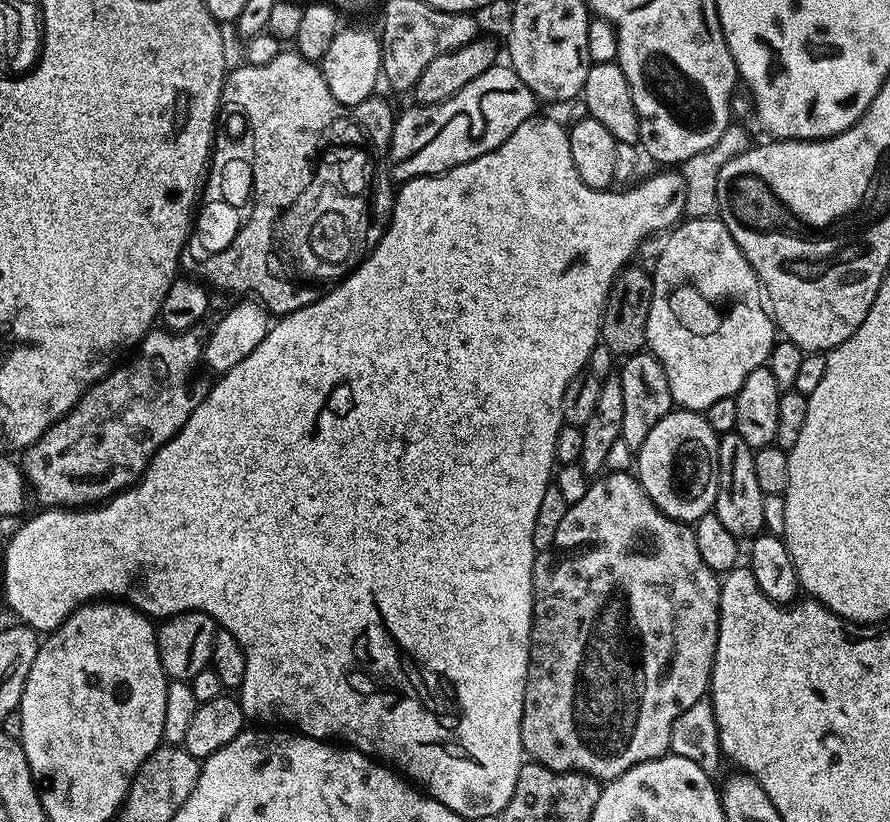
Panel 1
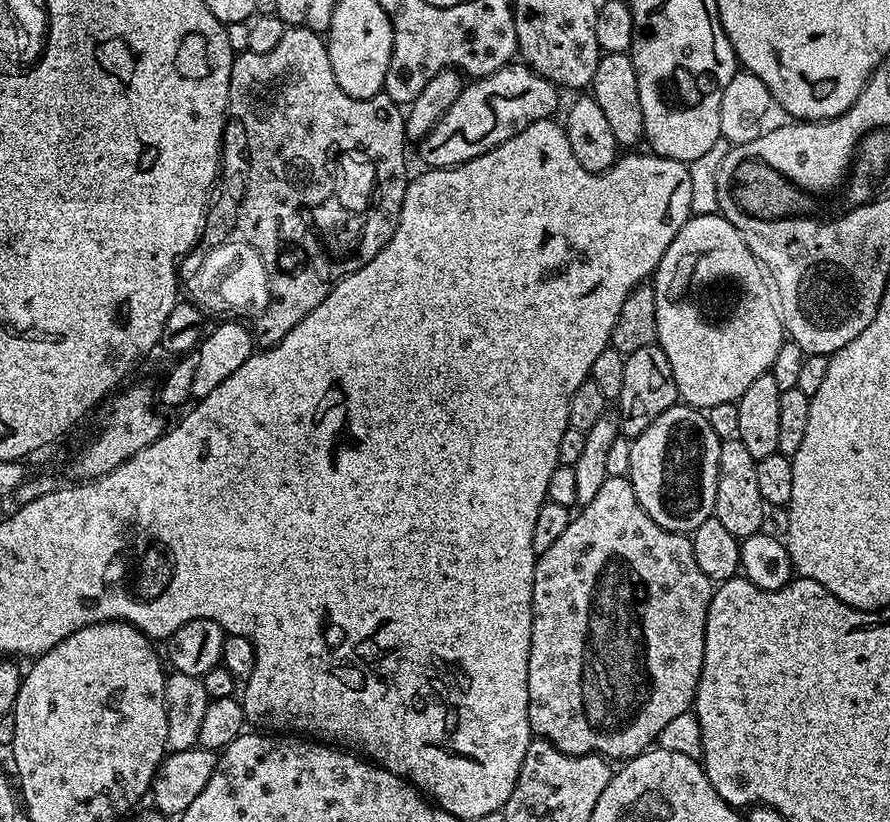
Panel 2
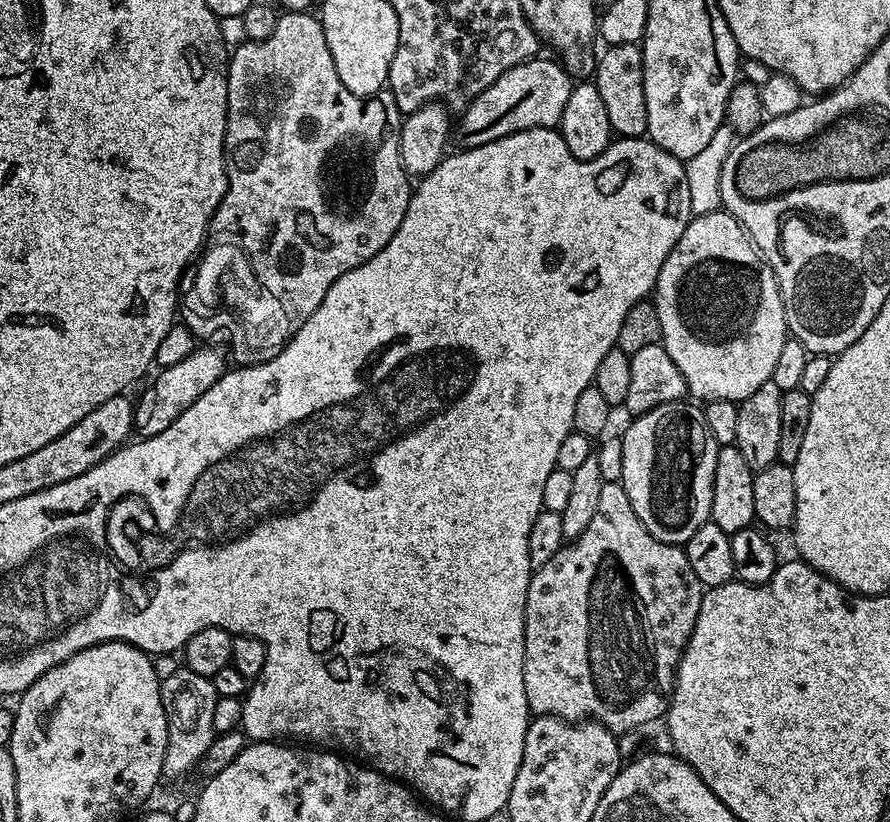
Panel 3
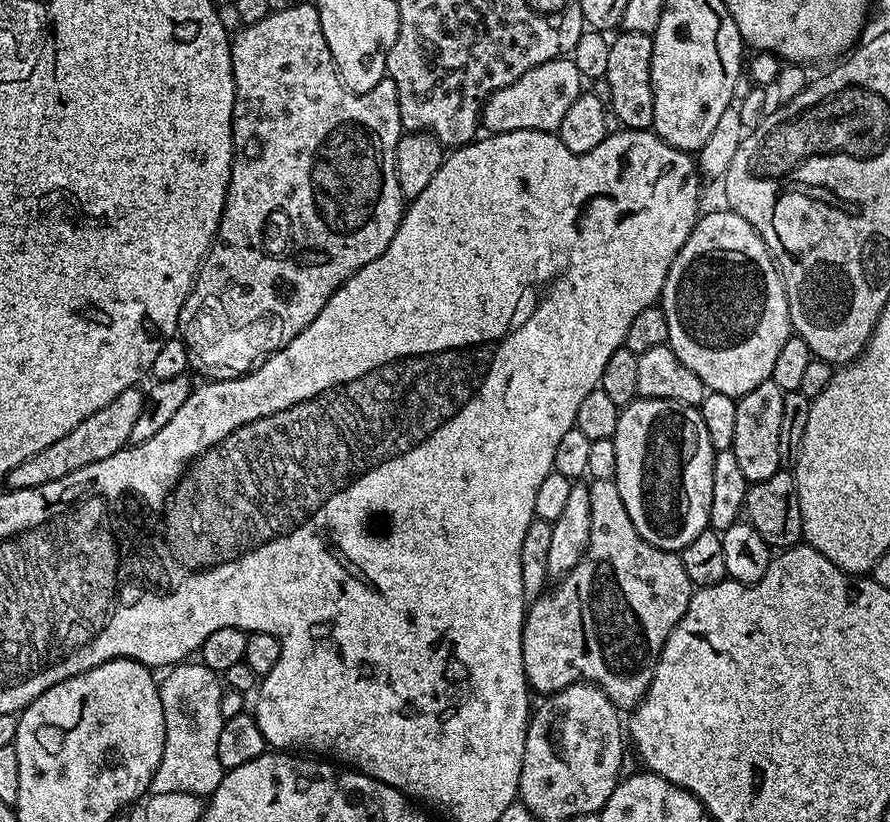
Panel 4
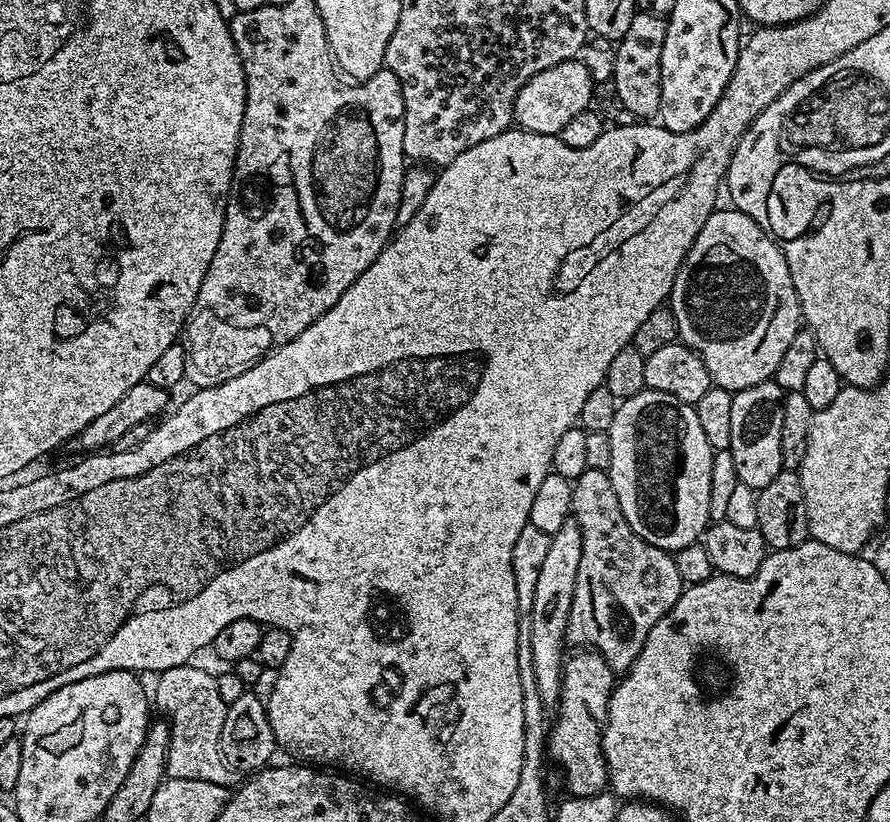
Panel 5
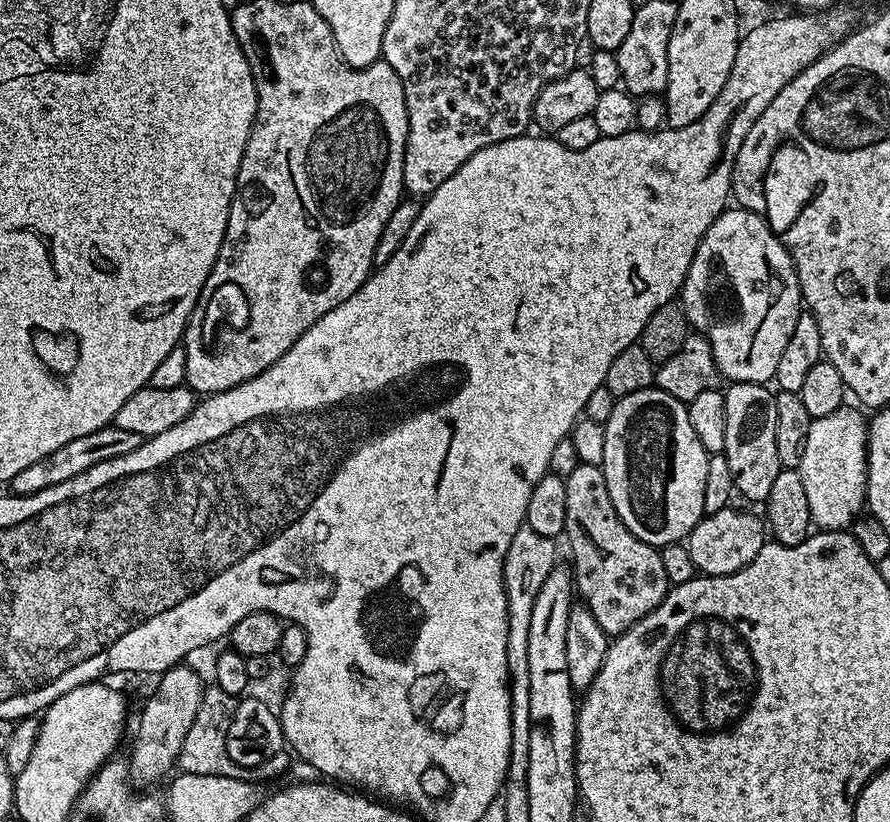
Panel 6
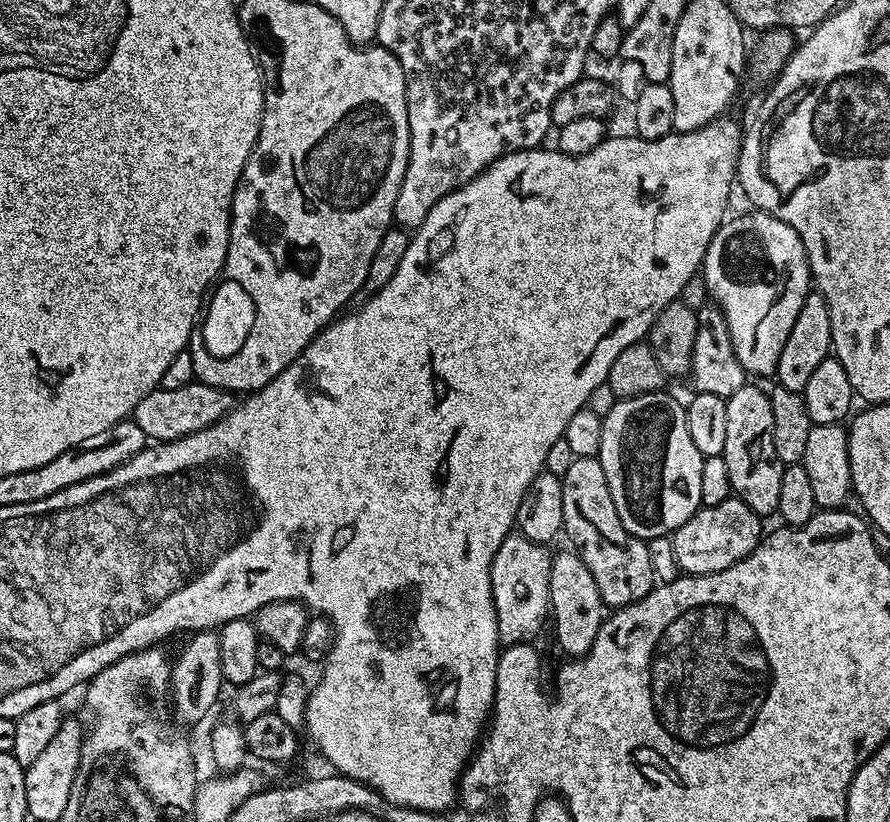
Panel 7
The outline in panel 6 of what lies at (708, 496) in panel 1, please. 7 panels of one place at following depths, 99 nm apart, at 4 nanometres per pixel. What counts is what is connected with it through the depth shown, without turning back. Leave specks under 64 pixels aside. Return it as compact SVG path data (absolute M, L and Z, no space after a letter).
M655 386L646 390L638 390L634 394L617 399L610 418L603 426L606 430L606 454L604 455L602 467L604 477L606 478L606 490L610 494L610 502L614 502L614 510L618 510L618 518L627 526L630 534L634 534L639 540L647 544L663 546L681 543L691 534L696 523L706 514L704 503L702 502L702 494L706 491L706 466L708 465L708 457L710 455L702 446L702 442L698 442L698 434L694 434L694 426L690 426L690 414L688 413L687 403L678 398L670 398L670 394L666 394L661 388Z

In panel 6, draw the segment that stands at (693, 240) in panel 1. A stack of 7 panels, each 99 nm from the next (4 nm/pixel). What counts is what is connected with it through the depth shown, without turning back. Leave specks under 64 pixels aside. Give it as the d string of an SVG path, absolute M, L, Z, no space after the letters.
M739 206L729 207L706 230L690 262L678 300L689 325L710 342L721 377L737 384L767 385L775 377L782 350L786 350L794 322L798 322L802 311L798 274L786 246L773 234L764 217Z

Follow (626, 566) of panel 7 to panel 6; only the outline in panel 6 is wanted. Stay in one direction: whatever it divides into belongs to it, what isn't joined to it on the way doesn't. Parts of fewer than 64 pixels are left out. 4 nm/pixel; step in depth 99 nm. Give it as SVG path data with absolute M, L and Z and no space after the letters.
M579 464L570 475L564 477L566 486L566 526L564 536L572 547L571 567L574 569L574 588L579 599L587 604L588 609L598 618L598 626L610 638L634 626L650 610L654 610L662 602L670 587L666 578L666 569L662 566L660 548L639 540L618 518L618 510L614 510L614 502L610 502L610 494L606 490L606 478L601 466Z

